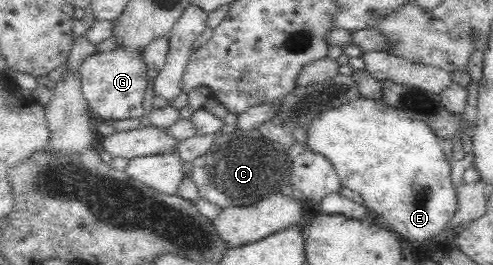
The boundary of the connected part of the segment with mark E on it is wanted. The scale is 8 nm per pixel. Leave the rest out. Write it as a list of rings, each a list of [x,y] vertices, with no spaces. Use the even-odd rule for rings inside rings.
[[[359,96],[357,99],[352,99],[344,104],[339,104],[331,108],[320,111],[305,127],[305,139],[307,139],[307,145],[305,146],[310,152],[318,153],[322,155],[339,176],[341,185],[359,193],[363,198],[365,207],[379,220],[378,223],[389,228],[396,233],[405,243],[417,244],[425,239],[431,239],[435,236],[445,234],[447,222],[455,215],[458,209],[458,200],[455,194],[456,189],[453,187],[450,181],[450,168],[451,164],[445,157],[445,152],[441,148],[438,137],[433,133],[431,127],[429,127],[424,121],[414,119],[406,111],[397,109],[387,105],[385,102],[369,99],[363,96]]]

